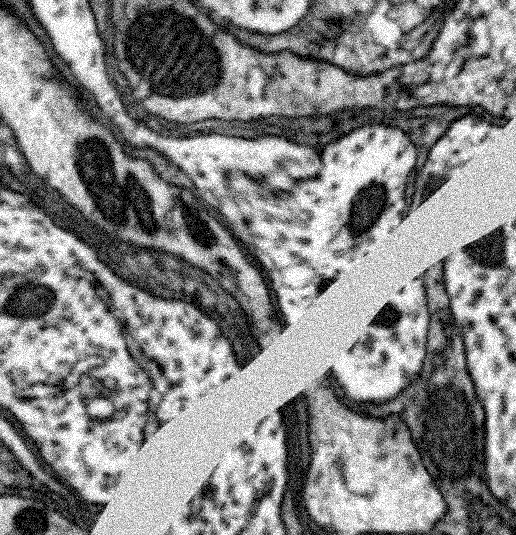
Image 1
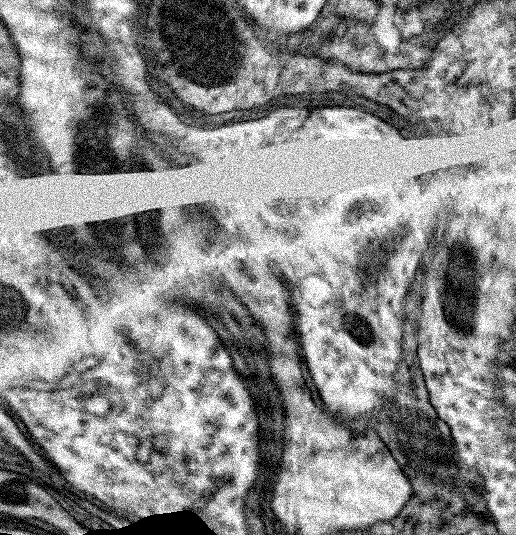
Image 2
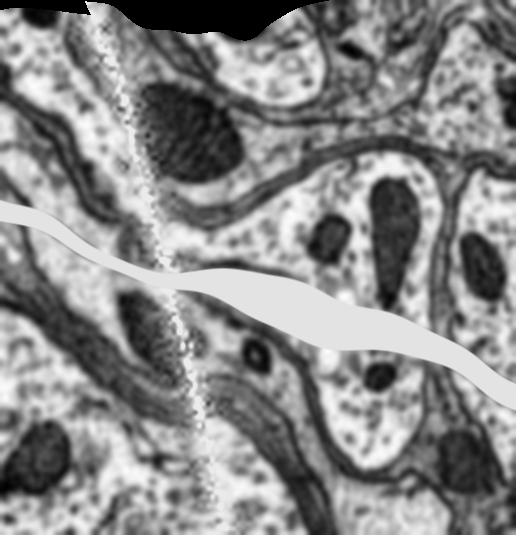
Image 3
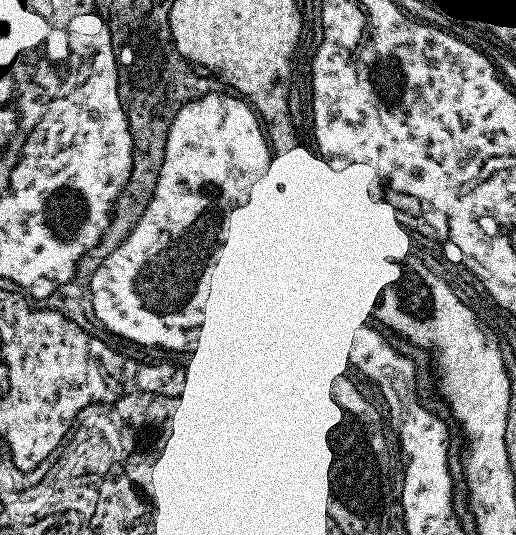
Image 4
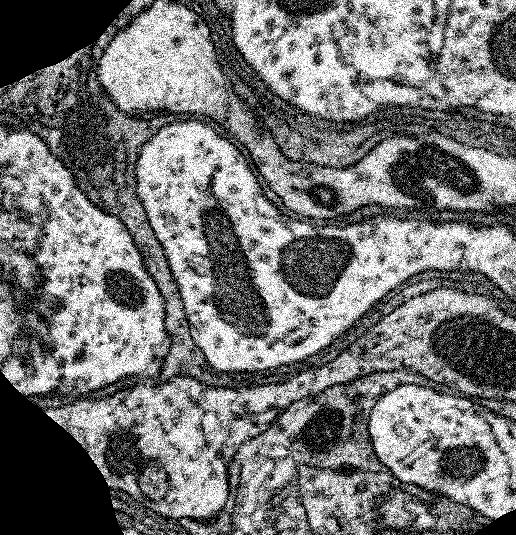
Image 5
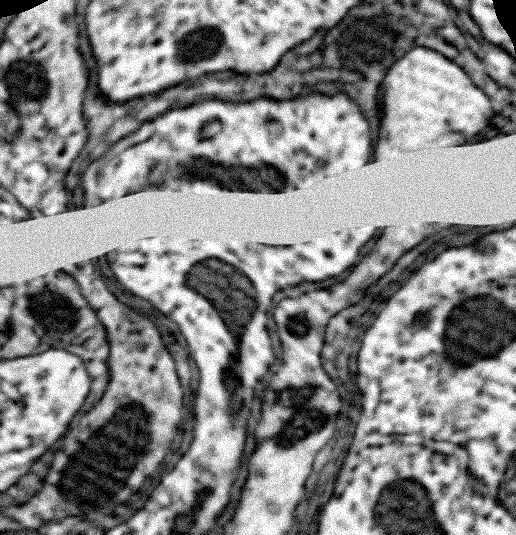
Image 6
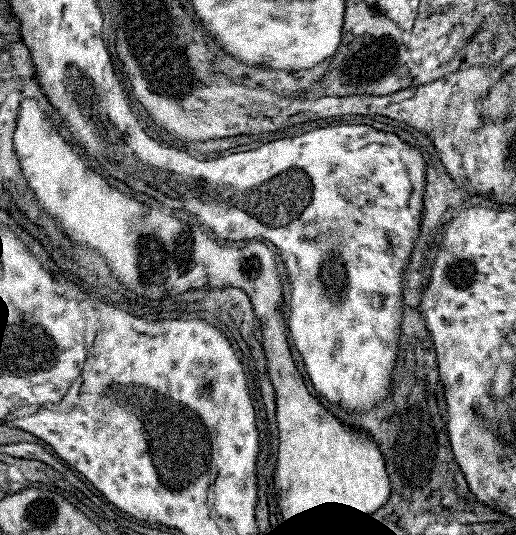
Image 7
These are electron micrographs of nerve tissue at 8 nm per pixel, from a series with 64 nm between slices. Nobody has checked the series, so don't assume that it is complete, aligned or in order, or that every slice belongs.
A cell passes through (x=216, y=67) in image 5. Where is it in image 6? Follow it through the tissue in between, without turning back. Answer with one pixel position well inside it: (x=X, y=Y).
(x=432, y=108)

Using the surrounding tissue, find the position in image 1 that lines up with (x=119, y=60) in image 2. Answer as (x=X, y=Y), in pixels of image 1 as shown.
(x=96, y=102)

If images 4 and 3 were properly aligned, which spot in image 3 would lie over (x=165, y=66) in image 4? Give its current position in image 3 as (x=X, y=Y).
(x=443, y=470)

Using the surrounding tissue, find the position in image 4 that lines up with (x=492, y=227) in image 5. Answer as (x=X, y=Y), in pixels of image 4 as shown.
(x=412, y=349)

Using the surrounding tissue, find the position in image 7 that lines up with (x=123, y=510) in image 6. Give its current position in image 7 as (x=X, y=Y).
(x=113, y=38)

